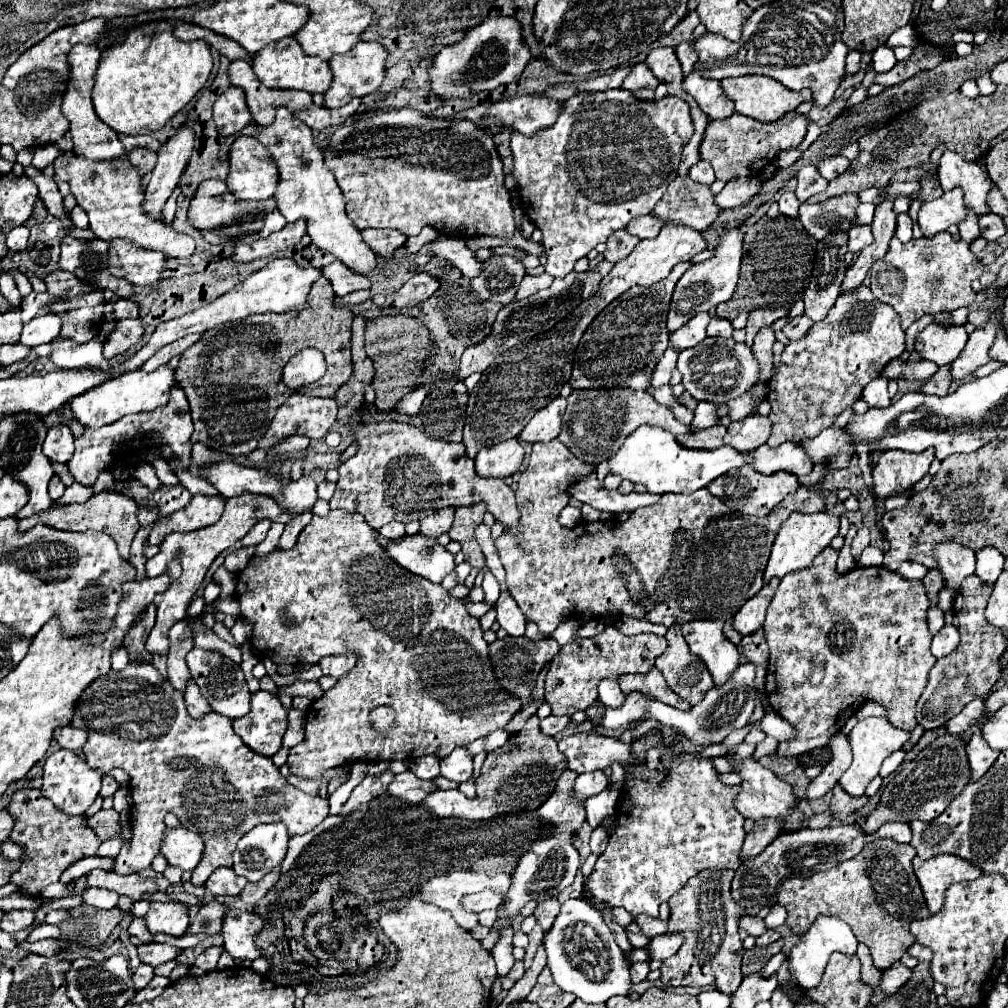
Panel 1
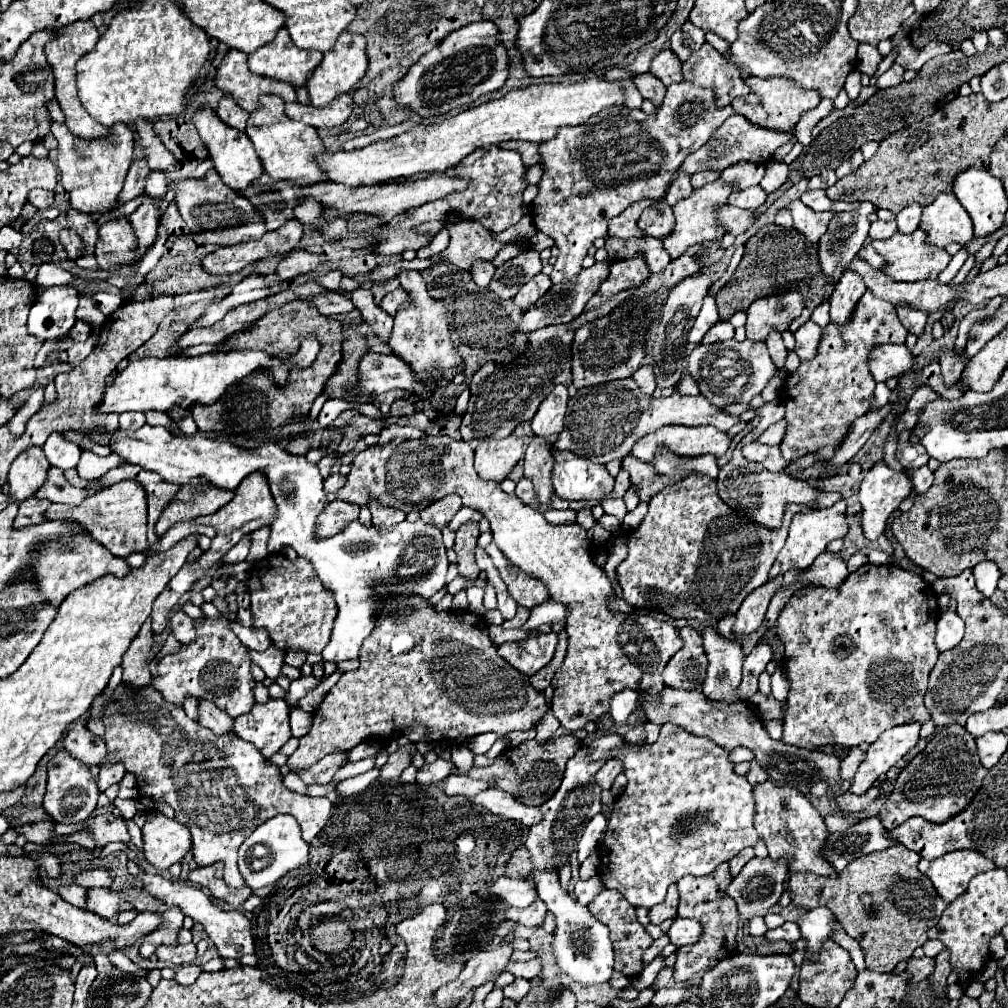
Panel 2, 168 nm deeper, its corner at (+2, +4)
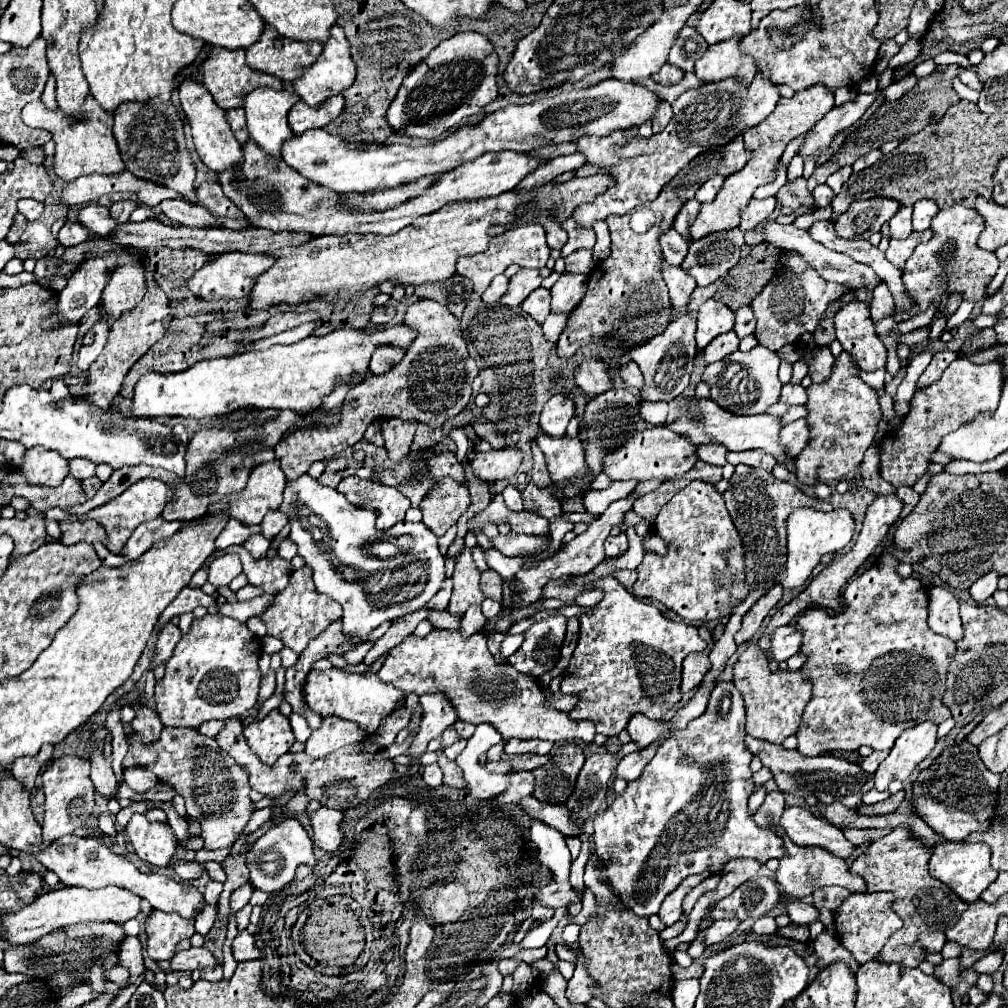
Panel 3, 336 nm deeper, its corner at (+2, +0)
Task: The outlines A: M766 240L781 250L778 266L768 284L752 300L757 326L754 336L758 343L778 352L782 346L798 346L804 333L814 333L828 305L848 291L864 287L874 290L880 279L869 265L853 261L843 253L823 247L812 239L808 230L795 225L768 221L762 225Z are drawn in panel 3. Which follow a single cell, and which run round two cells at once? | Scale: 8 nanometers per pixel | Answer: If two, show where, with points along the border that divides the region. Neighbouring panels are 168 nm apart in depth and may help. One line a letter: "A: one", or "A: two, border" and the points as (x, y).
A: two, border (780, 249), (787, 248), (795, 251), (825, 280), (845, 283), (854, 290)

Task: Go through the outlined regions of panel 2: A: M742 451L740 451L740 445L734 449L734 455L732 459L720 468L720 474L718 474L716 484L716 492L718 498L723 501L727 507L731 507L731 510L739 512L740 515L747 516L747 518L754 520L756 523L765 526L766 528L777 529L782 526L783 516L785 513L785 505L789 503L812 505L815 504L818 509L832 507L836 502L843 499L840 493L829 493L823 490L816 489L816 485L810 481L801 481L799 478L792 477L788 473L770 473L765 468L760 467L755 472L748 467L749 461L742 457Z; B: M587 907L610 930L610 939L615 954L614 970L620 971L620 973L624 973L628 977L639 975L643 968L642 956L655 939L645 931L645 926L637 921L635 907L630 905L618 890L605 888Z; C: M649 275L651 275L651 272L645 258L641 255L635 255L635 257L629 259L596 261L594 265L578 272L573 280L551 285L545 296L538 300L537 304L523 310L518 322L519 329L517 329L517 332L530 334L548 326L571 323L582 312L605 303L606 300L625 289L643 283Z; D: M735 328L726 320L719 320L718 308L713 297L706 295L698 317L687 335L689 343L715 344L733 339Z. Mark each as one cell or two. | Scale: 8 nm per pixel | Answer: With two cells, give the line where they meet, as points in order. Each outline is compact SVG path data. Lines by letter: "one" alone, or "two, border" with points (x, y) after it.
A: one
B: one
C: two, border (611, 260), (606, 277), (585, 304), (585, 310)
D: two, border (718, 319), (705, 333), (701, 339), (702, 341)

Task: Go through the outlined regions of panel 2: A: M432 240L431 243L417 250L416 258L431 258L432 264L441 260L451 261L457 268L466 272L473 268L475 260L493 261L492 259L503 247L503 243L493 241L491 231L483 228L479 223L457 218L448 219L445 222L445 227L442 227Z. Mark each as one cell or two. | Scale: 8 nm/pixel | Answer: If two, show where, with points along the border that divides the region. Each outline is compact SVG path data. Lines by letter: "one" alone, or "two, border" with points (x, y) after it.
A: two, border (445, 226), (449, 232), (449, 242), (437, 254), (433, 254), (430, 257)

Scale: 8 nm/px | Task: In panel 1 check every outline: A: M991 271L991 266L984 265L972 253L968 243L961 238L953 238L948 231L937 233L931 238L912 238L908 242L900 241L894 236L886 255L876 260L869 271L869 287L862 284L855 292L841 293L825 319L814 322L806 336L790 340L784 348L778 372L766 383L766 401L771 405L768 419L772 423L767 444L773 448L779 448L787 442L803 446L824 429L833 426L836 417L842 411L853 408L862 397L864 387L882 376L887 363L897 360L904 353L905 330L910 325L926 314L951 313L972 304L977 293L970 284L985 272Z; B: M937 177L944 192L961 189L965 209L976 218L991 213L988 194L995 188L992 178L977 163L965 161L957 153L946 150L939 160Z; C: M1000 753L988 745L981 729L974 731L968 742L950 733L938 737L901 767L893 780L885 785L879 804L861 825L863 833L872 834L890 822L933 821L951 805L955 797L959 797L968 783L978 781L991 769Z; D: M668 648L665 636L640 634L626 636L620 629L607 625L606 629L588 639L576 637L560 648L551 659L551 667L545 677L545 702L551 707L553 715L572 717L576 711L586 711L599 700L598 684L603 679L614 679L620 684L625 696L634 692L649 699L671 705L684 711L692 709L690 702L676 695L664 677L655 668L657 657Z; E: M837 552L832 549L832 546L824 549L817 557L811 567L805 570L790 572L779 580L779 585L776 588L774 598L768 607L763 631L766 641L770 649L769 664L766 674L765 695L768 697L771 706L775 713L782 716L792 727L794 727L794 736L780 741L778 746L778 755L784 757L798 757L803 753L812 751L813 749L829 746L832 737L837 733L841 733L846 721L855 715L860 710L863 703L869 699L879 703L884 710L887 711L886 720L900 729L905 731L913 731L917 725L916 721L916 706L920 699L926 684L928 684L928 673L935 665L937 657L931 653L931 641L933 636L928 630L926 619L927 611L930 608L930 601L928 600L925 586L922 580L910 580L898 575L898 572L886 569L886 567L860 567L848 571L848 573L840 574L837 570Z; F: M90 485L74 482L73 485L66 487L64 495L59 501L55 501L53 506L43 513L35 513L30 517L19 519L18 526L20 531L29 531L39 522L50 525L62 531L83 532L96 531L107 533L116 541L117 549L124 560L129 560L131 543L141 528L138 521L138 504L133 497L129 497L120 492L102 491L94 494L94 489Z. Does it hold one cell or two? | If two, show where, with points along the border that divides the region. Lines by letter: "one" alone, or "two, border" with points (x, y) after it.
A: two, border (869, 286), (871, 292), (897, 314), (900, 319), (900, 326), (904, 330)
B: one
C: two, border (967, 742), (965, 751), (971, 780)
D: two, border (654, 668), (642, 675), (627, 674), (621, 675), (616, 679)
E: one
F: two, border (94, 494), (84, 502), (54, 505)

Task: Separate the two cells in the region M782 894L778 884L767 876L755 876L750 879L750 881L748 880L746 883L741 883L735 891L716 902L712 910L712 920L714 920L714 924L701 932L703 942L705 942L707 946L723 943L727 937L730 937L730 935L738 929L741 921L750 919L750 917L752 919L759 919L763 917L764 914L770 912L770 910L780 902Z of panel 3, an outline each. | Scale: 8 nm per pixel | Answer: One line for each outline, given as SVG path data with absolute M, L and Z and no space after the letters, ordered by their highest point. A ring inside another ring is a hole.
M767 876L753 877L741 883L735 891L716 902L712 920L759 919L780 902L782 891L777 883Z
M722 919L714 920L714 924L701 932L703 942L707 946L713 946L718 943L723 943L727 937L730 937L740 925L739 919Z

